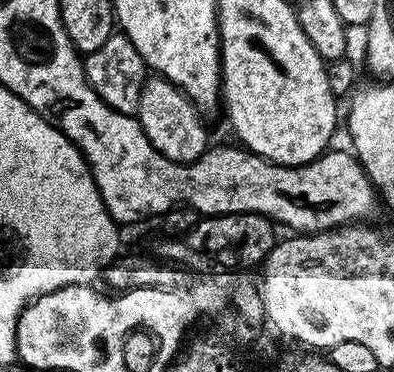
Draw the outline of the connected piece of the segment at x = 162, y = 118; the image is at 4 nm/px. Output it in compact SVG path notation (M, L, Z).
M153 74L148 77L139 96L139 110L135 114L143 126L151 146L159 154L176 164L190 164L205 155L210 147L209 136L205 133L202 113L197 111L193 101L188 100L169 80Z

